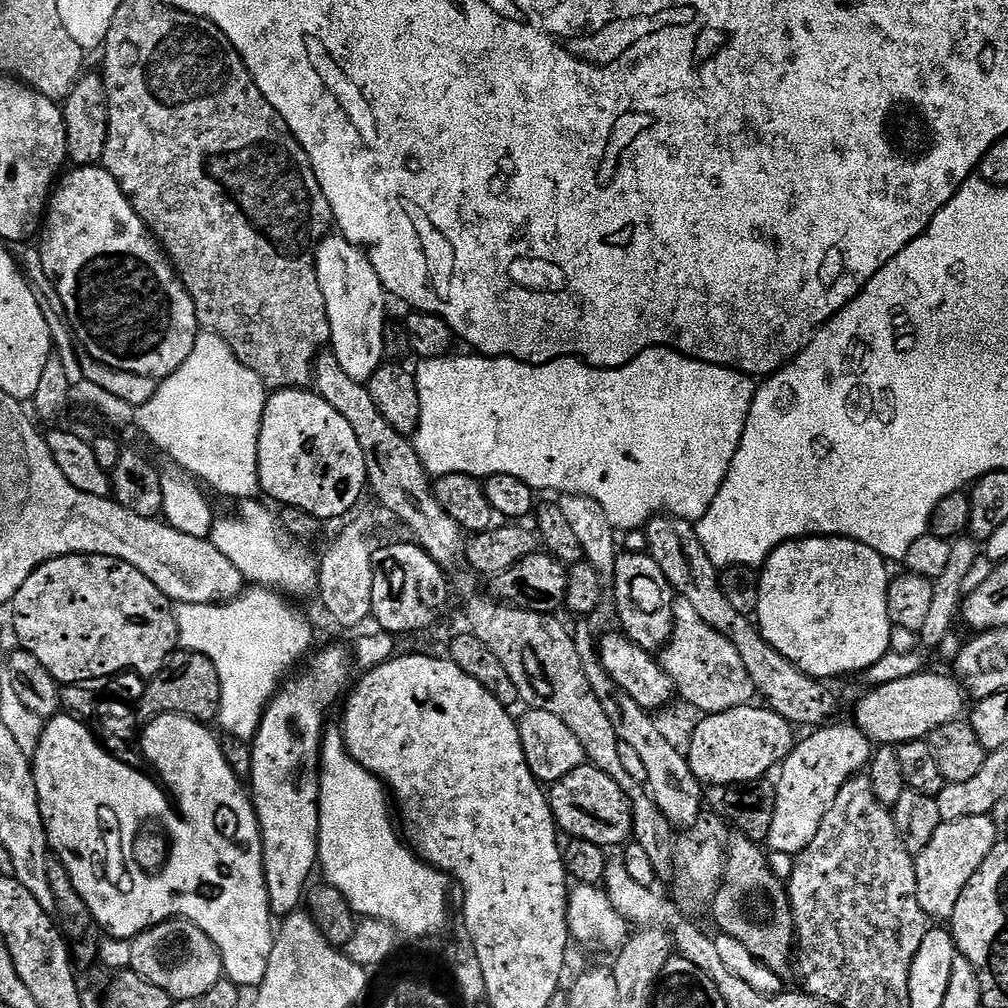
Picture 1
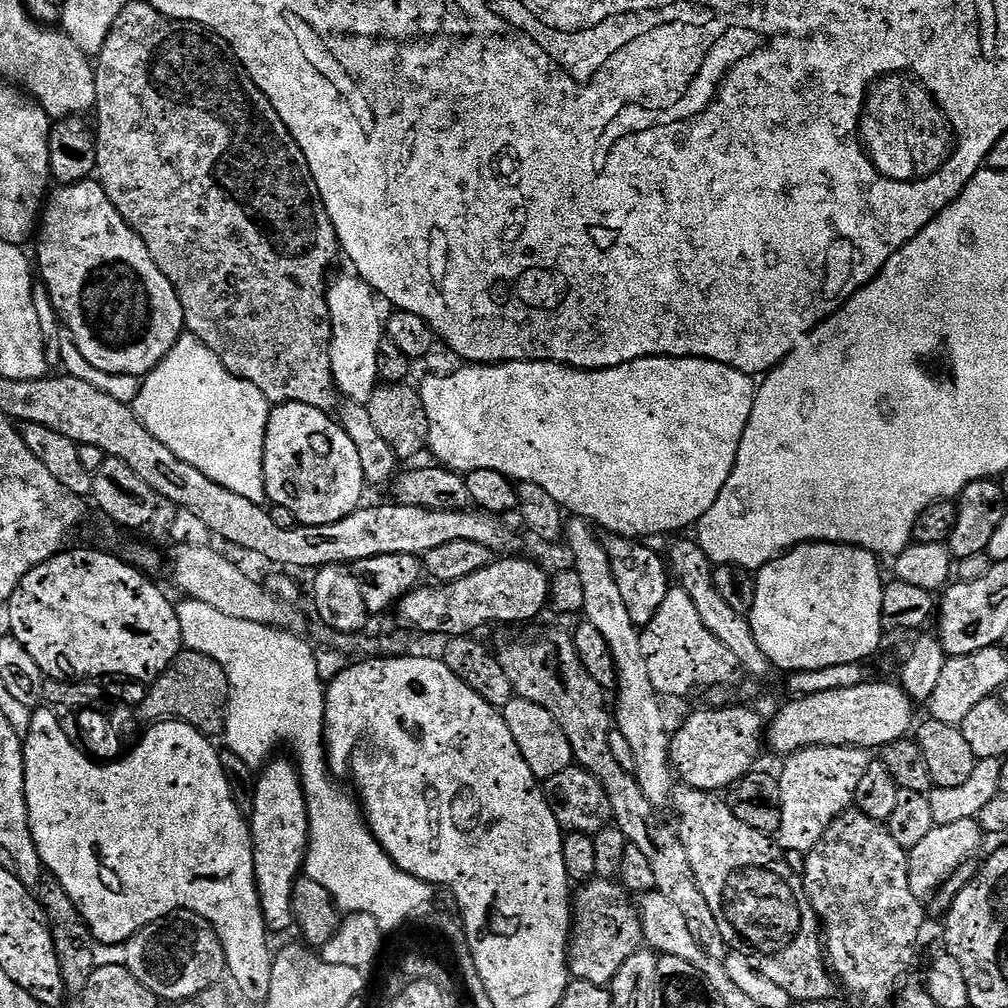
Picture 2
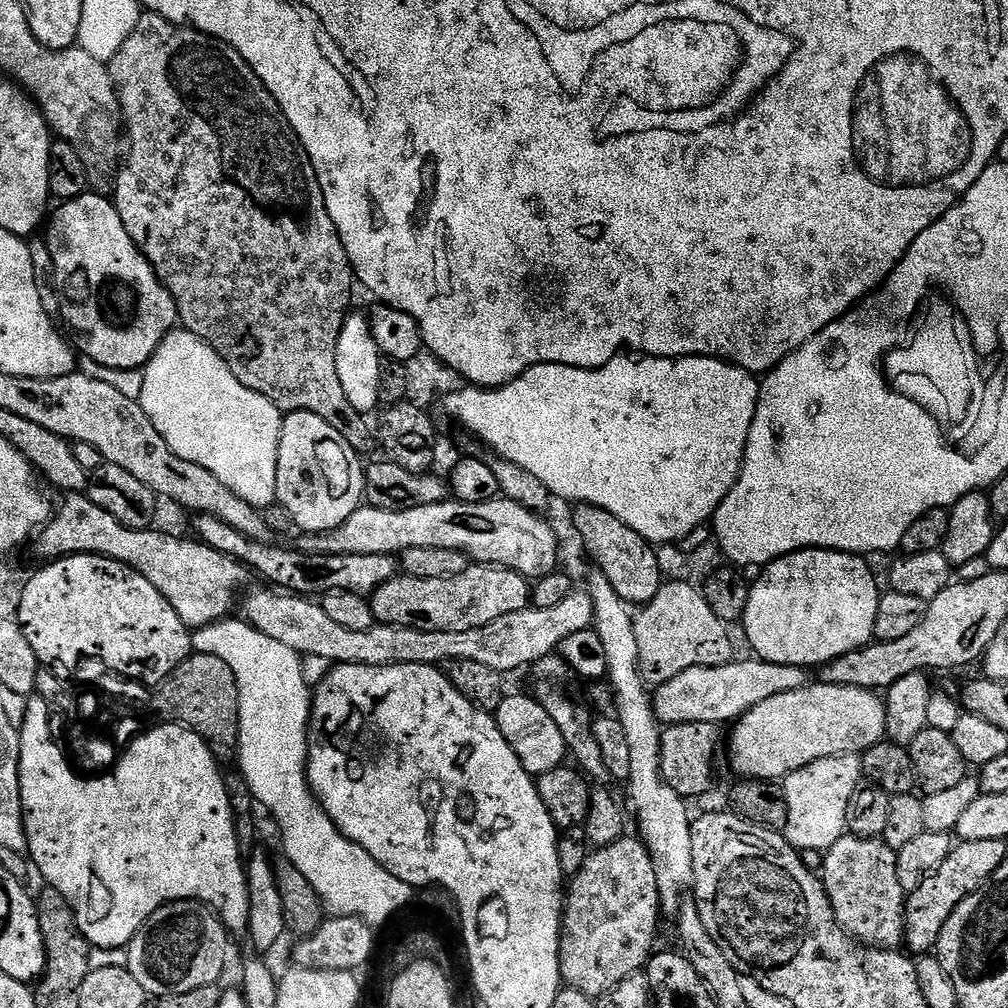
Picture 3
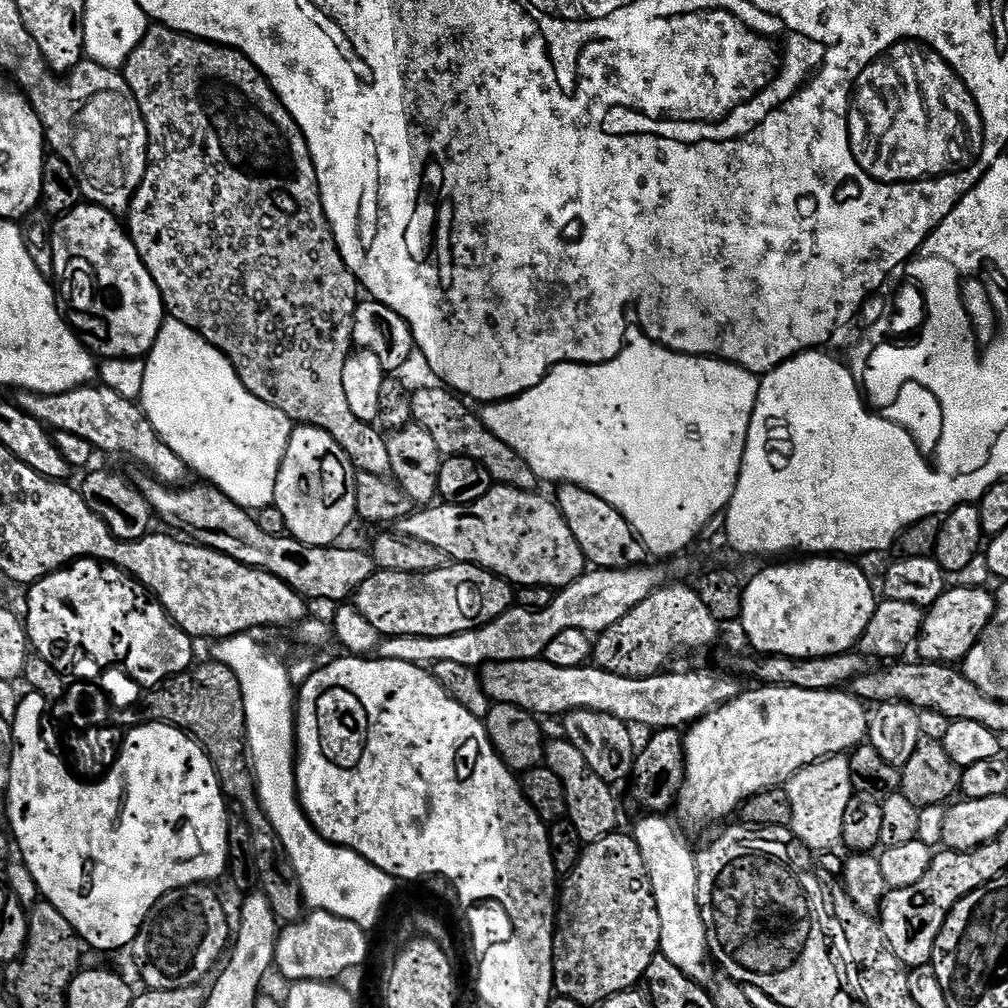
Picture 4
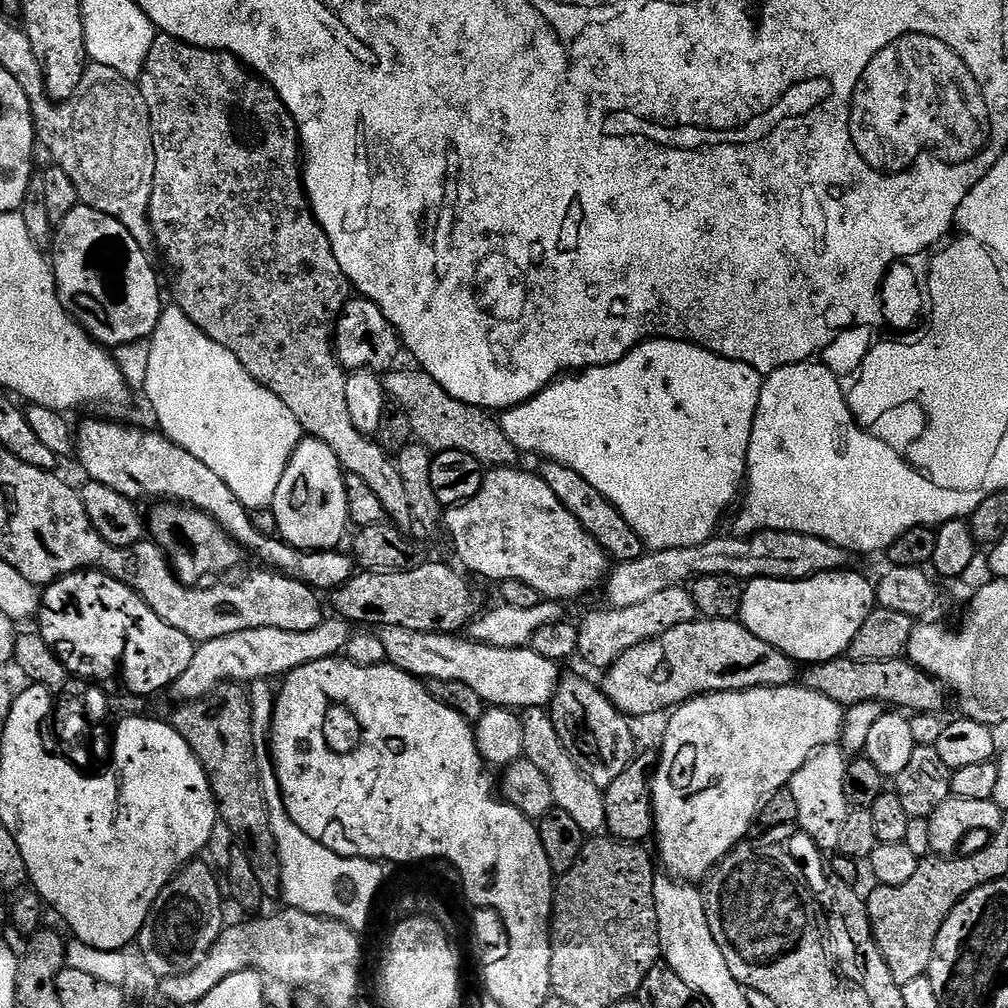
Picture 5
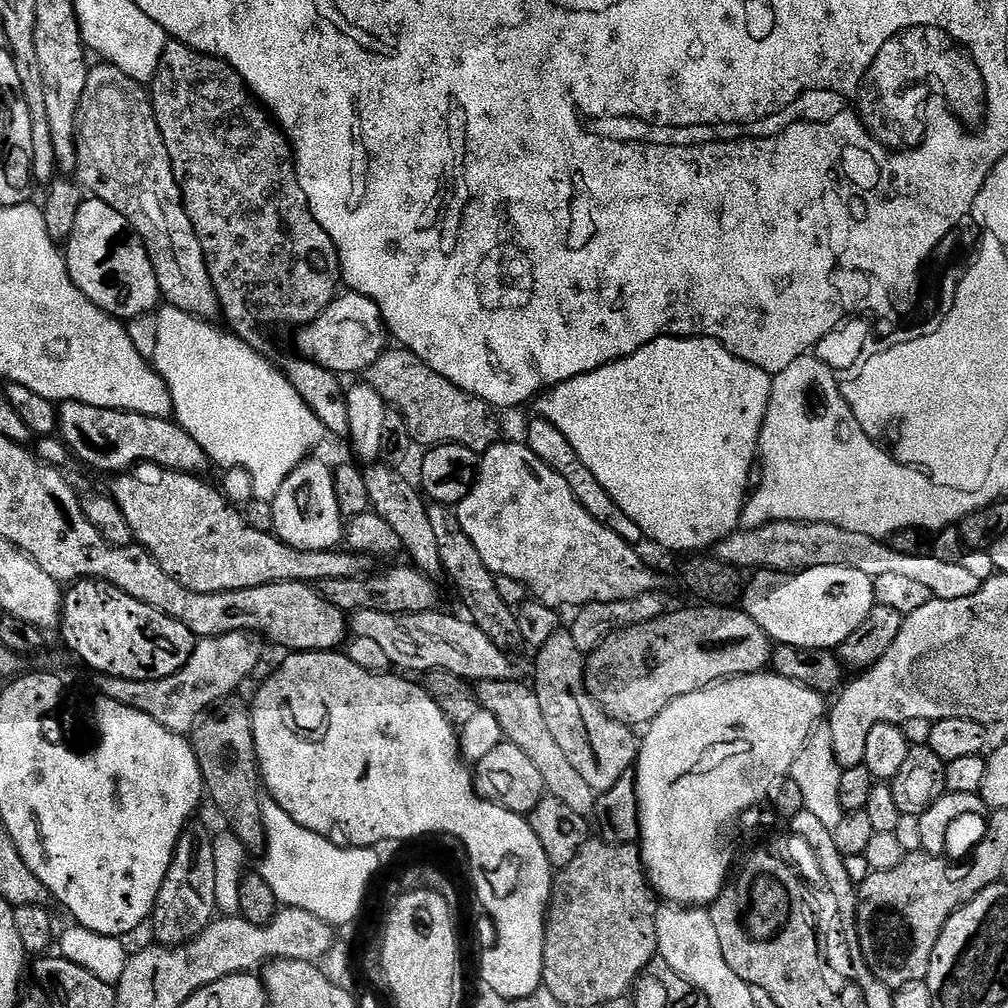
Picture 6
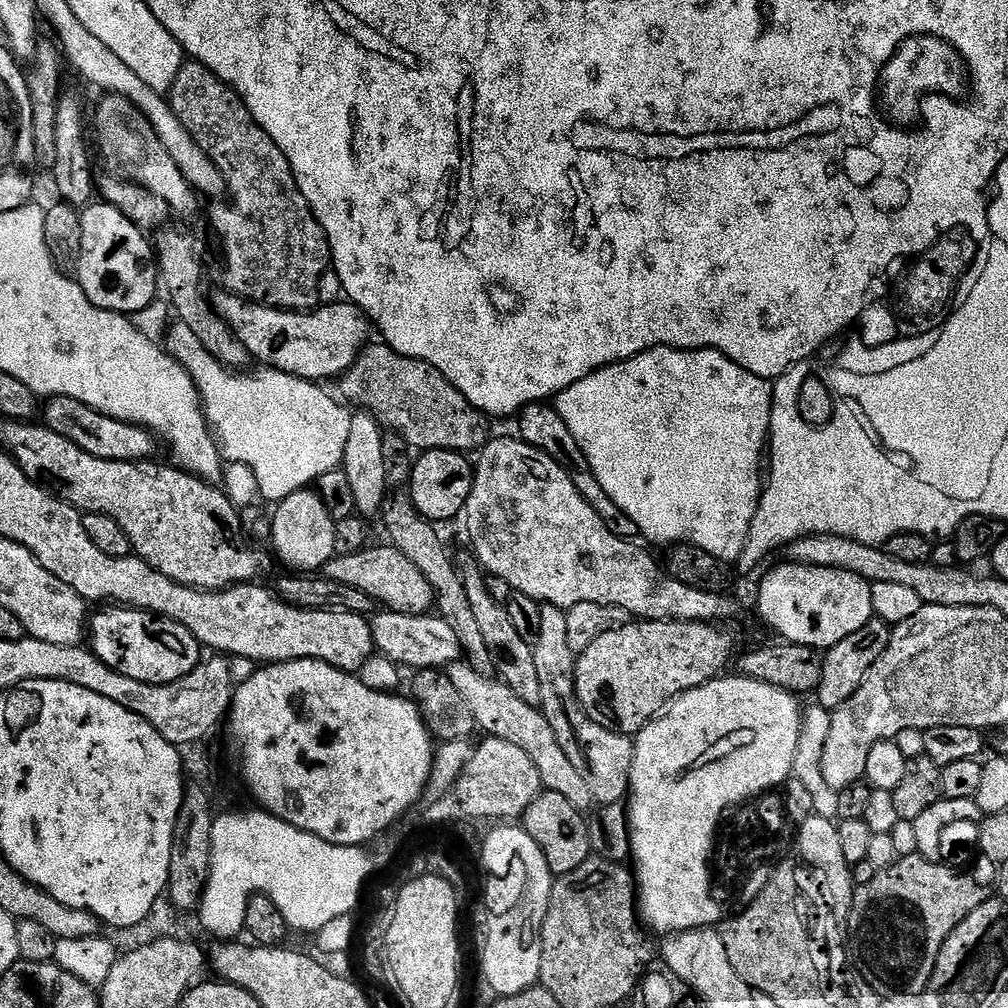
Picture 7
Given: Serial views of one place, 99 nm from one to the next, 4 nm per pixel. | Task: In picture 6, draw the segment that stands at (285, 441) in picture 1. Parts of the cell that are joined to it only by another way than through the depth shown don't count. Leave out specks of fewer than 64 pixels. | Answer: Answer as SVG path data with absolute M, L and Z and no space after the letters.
M309 458L288 475L286 482L282 482L278 494L270 501L270 505L273 512L272 532L286 546L297 548L302 552L330 552L341 547L346 521L340 517L332 474L331 467L327 468L322 461Z

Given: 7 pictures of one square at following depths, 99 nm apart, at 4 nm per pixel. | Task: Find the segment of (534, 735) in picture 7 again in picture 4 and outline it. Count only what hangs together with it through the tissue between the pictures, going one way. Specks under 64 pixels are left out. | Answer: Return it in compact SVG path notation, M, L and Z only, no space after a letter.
M566 738L549 739L544 749L544 764L558 778L562 778L562 786L566 790L566 819L578 830L581 845L587 846L598 842L598 838L606 838L611 832L617 831L620 820L620 808L616 805L613 785L606 783L590 766L586 766L586 758L582 758L578 746L571 744Z

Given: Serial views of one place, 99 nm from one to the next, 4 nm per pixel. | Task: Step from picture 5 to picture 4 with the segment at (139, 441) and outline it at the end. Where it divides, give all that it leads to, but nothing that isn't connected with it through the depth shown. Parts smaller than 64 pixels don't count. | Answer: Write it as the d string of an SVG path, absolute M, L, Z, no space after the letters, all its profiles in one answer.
M140 474L134 483L146 498L153 513L160 516L168 524L177 524L180 528L192 532L191 539L206 548L226 554L238 562L263 572L282 578L298 595L309 602L315 600L336 600L348 602L355 597L358 586L366 582L378 571L372 560L371 551L360 548L319 548L306 546L287 534L275 536L266 534L258 526L255 515L249 509L238 506L222 490L213 488L207 482L196 482L193 488L189 486L176 487L160 483L159 480Z

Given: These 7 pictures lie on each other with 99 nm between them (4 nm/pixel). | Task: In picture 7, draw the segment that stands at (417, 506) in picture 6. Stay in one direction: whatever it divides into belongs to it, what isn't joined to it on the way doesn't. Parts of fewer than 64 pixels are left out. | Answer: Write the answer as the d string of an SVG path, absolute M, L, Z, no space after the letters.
M407 495L400 496L397 500L389 499L385 503L382 513L383 520L391 547L396 548L408 558L422 572L422 578L426 578L426 582L432 587L432 593L436 599L435 611L440 619L446 622L446 626L450 626L450 630L454 630L454 638L458 638L460 651L466 657L467 663L471 664L474 670L478 670L478 674L491 677L494 669L490 650L486 650L486 642L482 638L478 622L474 619L474 610L470 607L470 598L466 598L463 575L459 571L456 573L456 568L452 565L452 560L448 557L448 552L444 549L439 534L436 533L437 525L433 521L427 520L412 505L411 499Z

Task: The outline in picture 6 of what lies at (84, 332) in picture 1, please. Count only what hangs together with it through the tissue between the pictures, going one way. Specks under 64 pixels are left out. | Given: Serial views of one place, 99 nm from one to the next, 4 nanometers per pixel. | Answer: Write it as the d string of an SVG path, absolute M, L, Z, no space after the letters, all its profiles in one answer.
M88 198L80 205L74 230L66 241L66 259L74 286L109 318L131 322L149 315L161 303L158 278L144 245L122 214L100 200Z

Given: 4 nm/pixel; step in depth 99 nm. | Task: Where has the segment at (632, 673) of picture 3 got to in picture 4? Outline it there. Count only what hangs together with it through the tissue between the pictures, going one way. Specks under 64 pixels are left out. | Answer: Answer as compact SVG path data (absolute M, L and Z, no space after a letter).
M644 814L634 829L638 850L642 850L642 862L646 862L646 874L650 874L650 886L658 906L658 922L662 922L659 955L674 962L682 974L704 982L707 981L710 953L702 910L698 906L696 852L688 845L683 836L685 833L675 823L672 825L668 818L664 814Z

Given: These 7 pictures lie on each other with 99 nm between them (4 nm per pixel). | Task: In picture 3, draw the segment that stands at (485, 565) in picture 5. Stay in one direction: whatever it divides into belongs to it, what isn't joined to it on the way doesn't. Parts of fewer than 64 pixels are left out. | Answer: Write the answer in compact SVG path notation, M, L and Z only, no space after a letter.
M449 498L443 504L414 506L414 510L382 510L371 506L357 508L342 526L325 532L305 532L299 538L302 552L314 554L400 554L412 547L442 547L462 551L477 564L509 568L529 578L557 571L560 544L556 532L543 515L526 510L518 502L497 498L481 504L463 504Z

